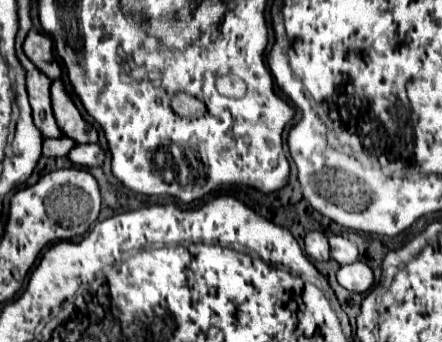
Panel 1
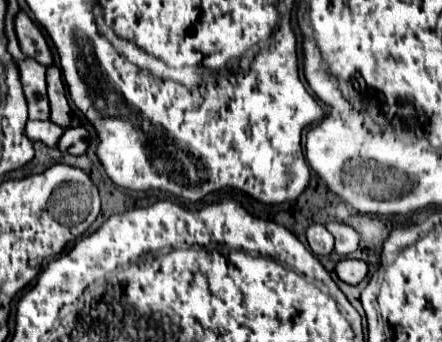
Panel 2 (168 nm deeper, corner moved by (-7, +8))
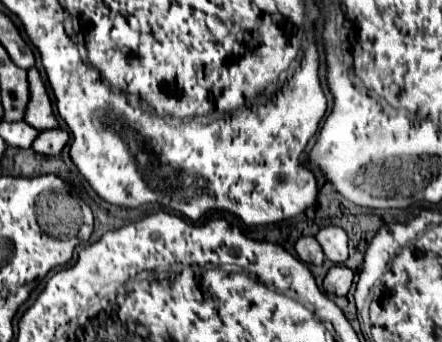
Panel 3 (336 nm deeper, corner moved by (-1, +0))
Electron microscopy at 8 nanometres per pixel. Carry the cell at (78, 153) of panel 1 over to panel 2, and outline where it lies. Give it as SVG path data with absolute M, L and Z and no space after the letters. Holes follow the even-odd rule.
M77 126L77 128L69 128L63 132L63 136L59 138L59 144L57 148L61 152L69 152L69 154L85 154L87 150L87 130L83 126Z

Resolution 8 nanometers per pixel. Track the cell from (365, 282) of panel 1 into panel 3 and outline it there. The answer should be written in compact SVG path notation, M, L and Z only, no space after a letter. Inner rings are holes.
M333 266L323 280L325 292L335 296L345 296L351 290L351 284L353 284L353 270L347 266Z

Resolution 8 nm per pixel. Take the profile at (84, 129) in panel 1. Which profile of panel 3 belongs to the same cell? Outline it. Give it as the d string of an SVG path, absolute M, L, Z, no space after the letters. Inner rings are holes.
M37 68L29 70L29 90L31 90L31 102L29 102L29 112L25 114L25 122L29 122L37 130L59 128L57 118L53 116L47 86Z

